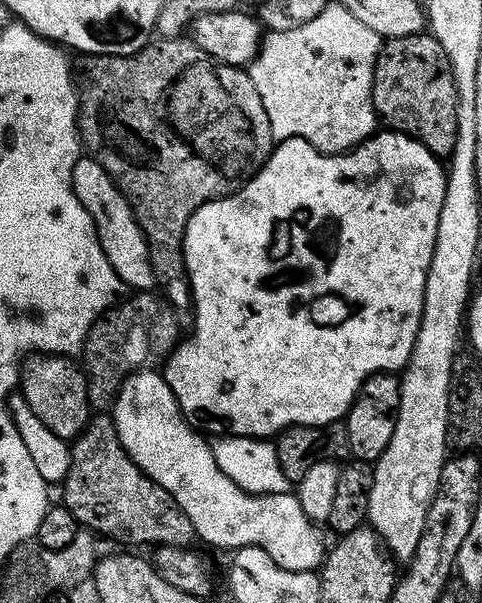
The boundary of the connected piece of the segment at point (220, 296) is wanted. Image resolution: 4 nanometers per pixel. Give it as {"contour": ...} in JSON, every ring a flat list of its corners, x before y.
{"contour":[[390,128,384,129,382,132,372,134,371,137,366,138,360,145,356,146,354,150,348,150,342,154,323,154,317,148,313,148,313,144,309,144,305,140,287,138,272,149,271,155,267,157,267,163,237,193,201,204,201,208,197,208,192,212,189,224,185,228,183,259,187,265,187,279,191,281,191,301,193,303,193,311,195,310,195,331,192,332,191,338,184,337,176,345,167,361,161,367,163,379,169,384,177,404,182,408,183,417,192,426,206,432,208,435,234,436,238,439,250,438,252,440,270,439,272,436,286,430,289,426,329,426,333,422,340,421,346,415,356,392,370,374,399,372,406,367,409,356,413,352,413,344,417,340,419,325,423,319,425,276,427,275,429,264,433,260,433,248,437,240,437,224,441,216,441,204,445,200,445,192,447,191,447,175,444,163,439,163,442,161,436,155,431,154,429,148,422,146,416,138,411,138,408,134,397,134]]}

